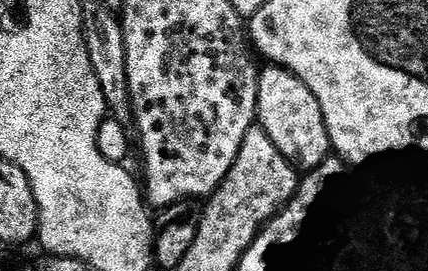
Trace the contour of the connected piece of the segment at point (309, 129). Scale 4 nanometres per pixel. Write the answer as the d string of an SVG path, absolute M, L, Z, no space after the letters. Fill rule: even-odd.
M268 64L259 74L259 90L257 91L257 125L273 139L277 151L285 155L285 159L297 171L310 171L321 167L332 156L331 136L325 127L325 119L321 115L321 103L317 103L317 95L297 79L287 69L279 65Z

